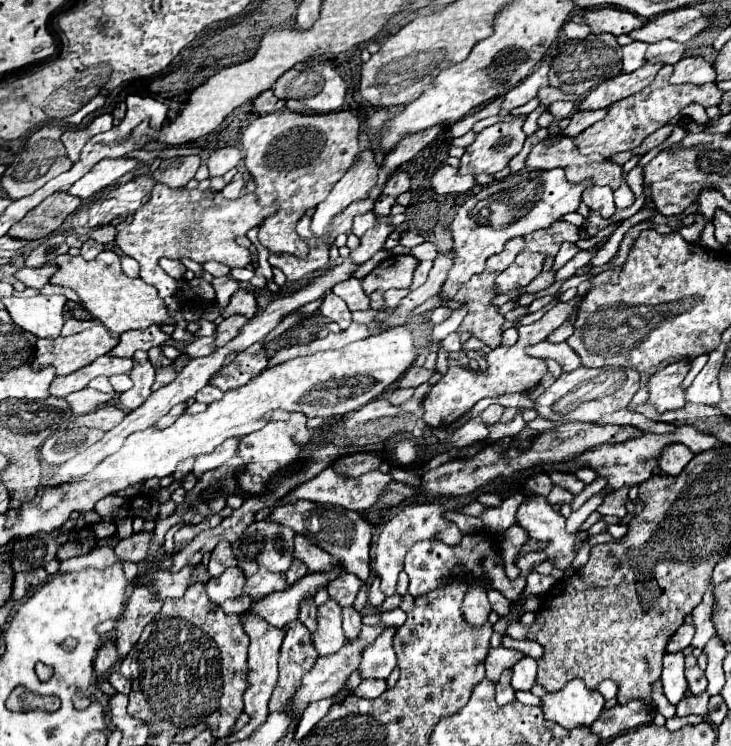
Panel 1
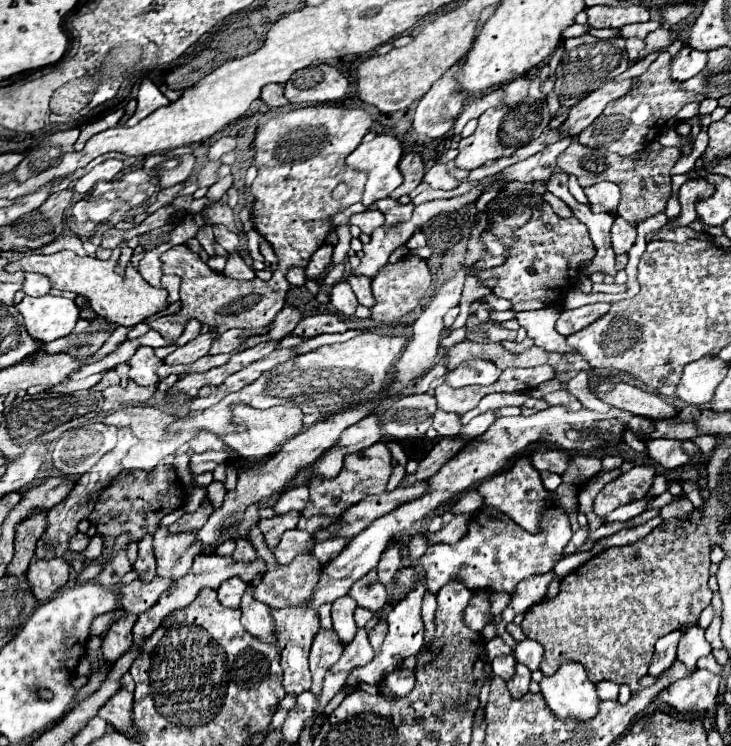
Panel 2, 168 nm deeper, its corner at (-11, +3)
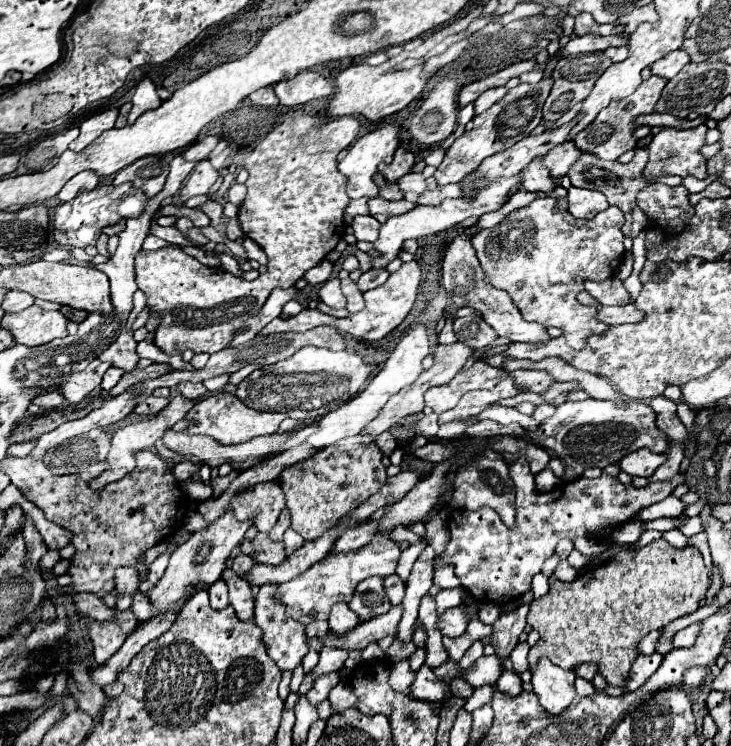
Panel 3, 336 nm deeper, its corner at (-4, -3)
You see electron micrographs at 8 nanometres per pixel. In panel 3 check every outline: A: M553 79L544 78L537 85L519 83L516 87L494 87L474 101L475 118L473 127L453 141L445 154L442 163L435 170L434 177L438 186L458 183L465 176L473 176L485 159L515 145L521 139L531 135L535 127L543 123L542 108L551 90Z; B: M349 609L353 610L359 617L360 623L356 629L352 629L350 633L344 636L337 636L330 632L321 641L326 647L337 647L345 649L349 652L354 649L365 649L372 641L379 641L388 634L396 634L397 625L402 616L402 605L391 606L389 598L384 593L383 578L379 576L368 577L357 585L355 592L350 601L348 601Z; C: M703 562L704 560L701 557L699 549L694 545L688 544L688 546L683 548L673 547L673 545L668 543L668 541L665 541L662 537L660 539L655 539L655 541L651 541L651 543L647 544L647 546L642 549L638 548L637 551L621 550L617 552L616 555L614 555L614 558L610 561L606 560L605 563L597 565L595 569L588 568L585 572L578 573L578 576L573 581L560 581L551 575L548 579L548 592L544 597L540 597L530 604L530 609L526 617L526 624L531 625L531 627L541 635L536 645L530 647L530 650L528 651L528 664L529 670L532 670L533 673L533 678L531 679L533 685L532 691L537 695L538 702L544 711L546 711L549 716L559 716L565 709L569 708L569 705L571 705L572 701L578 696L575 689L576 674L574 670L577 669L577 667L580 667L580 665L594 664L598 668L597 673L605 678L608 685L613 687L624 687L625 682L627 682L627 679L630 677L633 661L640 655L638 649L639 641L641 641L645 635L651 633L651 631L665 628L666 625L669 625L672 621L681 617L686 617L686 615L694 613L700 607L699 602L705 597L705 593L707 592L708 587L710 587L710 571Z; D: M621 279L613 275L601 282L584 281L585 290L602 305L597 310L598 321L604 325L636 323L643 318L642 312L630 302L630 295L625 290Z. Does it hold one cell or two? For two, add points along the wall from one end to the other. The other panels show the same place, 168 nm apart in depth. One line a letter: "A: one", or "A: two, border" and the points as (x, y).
A: two, border (510, 90), (493, 104), (476, 115)
B: two, border (392, 606), (386, 612), (360, 622)
C: two, border (533, 670), (543, 656), (562, 668), (573, 670)
D: two, border (630, 302), (624, 304), (605, 304), (602, 306)

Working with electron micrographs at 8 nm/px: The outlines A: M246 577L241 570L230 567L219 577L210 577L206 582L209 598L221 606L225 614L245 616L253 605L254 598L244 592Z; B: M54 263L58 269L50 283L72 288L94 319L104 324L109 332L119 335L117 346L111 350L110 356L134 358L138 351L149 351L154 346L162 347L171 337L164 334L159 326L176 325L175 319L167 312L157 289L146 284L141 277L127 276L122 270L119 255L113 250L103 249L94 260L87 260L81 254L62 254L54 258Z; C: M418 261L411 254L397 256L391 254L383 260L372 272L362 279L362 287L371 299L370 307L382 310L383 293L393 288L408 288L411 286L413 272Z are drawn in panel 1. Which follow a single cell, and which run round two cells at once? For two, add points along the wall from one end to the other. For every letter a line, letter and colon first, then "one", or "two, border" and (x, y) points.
A: one
B: two, border (158, 326), (151, 324), (144, 329), (128, 329), (119, 335)
C: one

